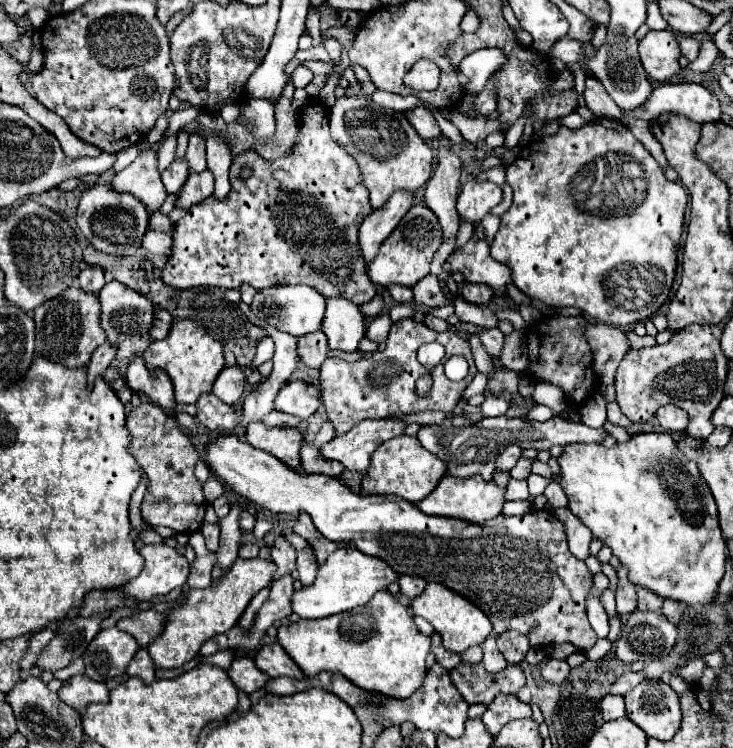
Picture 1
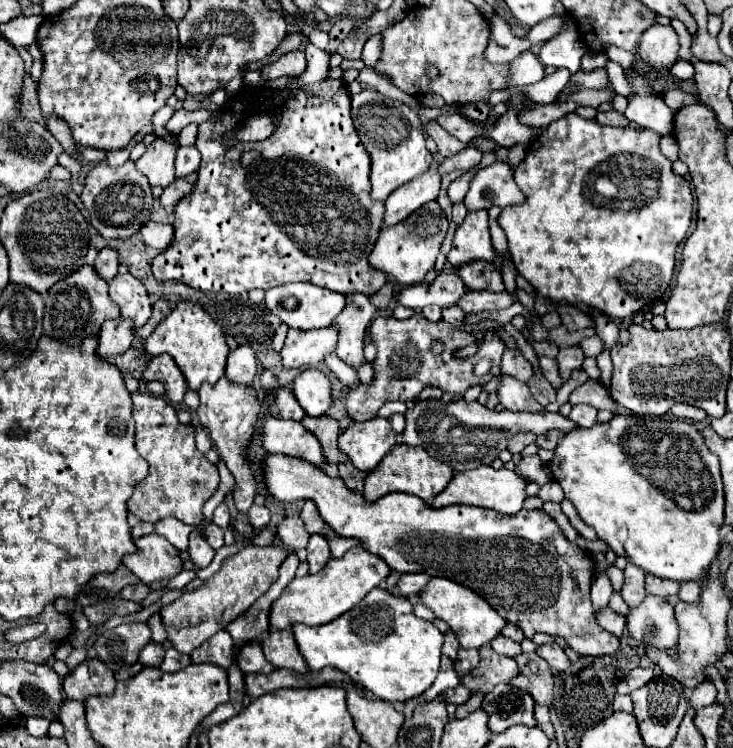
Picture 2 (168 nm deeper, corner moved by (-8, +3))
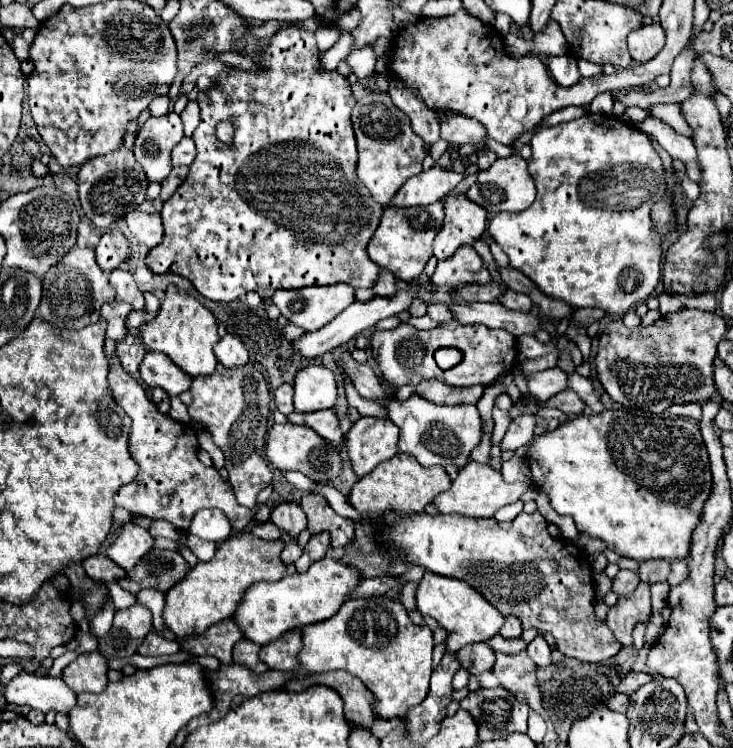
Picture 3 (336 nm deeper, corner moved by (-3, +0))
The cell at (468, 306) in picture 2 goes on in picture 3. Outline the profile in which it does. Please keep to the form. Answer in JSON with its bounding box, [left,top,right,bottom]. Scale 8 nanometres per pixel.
[497,289,533,311]

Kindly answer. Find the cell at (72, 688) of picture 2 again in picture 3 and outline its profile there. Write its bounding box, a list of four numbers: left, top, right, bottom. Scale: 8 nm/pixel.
[63,651,107,695]

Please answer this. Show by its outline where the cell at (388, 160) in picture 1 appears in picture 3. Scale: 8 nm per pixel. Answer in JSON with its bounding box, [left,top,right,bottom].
[353,93,425,205]

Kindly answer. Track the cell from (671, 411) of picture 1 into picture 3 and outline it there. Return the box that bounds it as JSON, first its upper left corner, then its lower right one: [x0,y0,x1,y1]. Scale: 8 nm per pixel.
[669,403,701,419]

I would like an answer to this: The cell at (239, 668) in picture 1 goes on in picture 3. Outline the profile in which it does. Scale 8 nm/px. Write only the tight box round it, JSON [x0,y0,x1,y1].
[233,639,267,673]

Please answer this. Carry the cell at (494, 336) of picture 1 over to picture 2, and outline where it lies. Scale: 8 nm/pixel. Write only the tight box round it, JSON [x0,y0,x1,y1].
[500,348,534,382]

